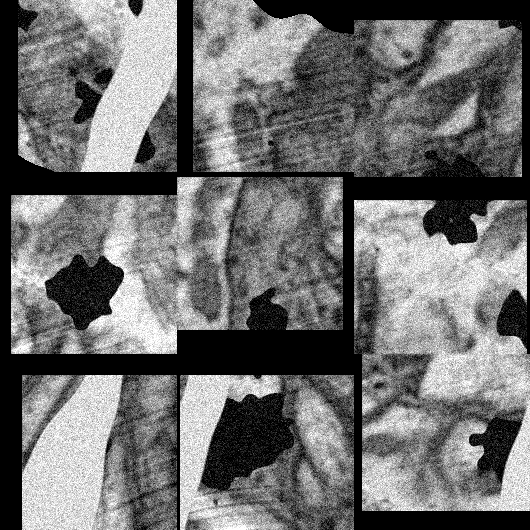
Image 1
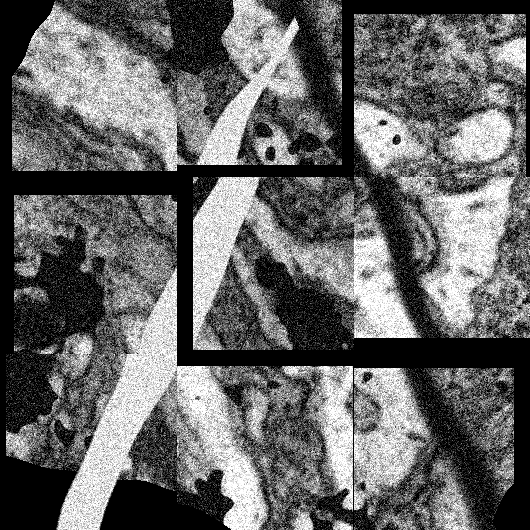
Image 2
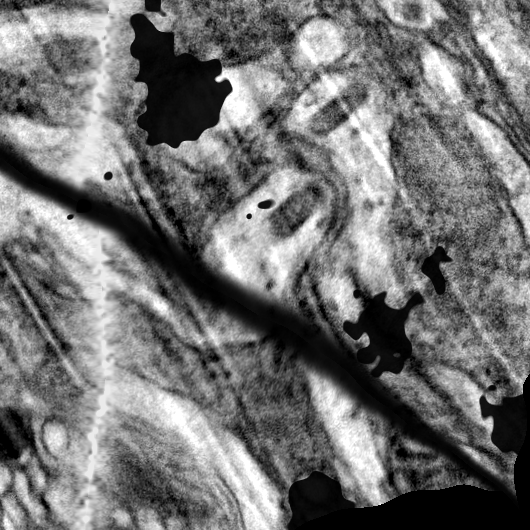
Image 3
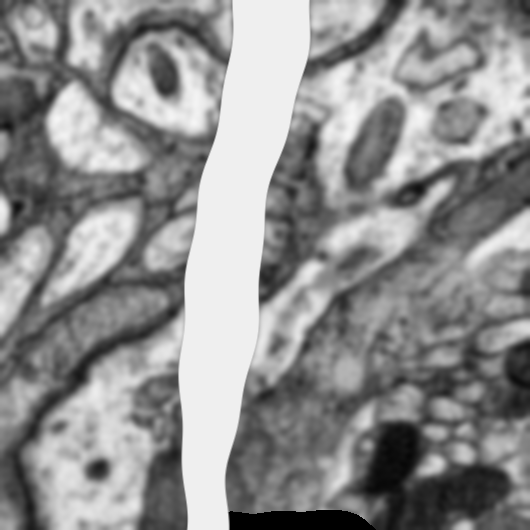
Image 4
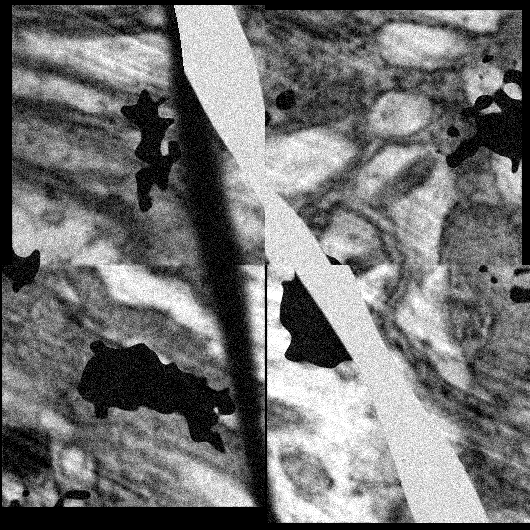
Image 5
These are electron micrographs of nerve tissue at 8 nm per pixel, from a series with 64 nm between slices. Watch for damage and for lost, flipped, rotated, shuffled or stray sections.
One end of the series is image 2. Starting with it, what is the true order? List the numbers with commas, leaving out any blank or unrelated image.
2, 3, 5, 1, 4

